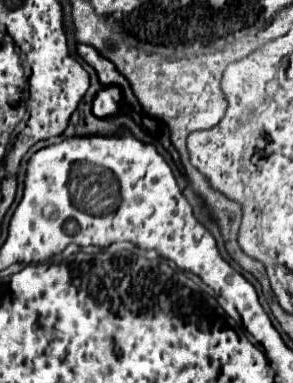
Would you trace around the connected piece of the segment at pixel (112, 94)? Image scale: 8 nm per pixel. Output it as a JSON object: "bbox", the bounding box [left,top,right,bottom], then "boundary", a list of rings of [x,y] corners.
{"bbox":[93,86,121,118],"boundary":[[[107,86],[103,88],[93,102],[93,114],[97,118],[111,118],[111,116],[119,116],[121,114],[121,90],[115,86]]]}

